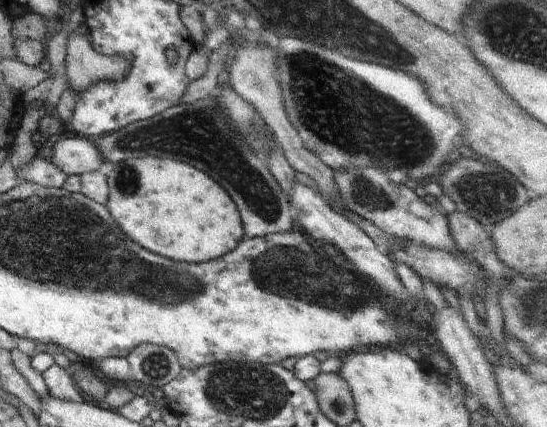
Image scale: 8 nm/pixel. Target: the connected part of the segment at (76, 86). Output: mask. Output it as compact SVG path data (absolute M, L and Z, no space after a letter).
M76 29L69 34L65 68L68 86L77 95L95 82L125 78L131 56L101 56L93 50L86 34Z

